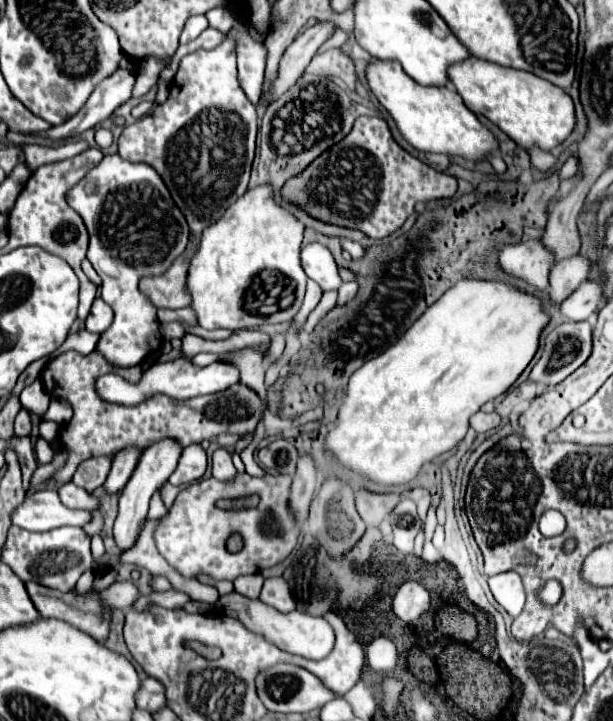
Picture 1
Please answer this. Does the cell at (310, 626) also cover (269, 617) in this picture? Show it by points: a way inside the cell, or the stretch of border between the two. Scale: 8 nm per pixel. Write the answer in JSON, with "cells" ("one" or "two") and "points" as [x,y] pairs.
{"cells":"one","points":[[294,625]]}

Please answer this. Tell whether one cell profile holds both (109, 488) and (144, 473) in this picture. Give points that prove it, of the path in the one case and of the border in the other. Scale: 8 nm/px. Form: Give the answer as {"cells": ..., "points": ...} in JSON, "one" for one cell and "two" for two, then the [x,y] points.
{"cells":"two","points":[[118,495],[132,476],[143,450]]}

